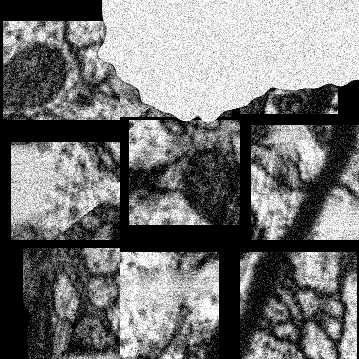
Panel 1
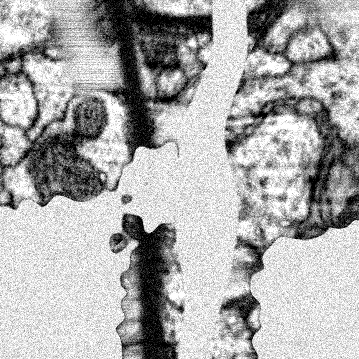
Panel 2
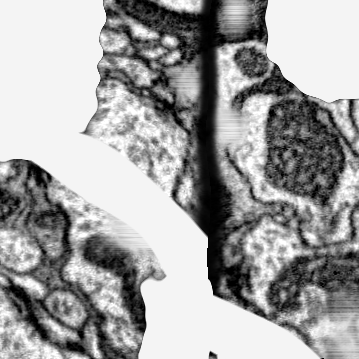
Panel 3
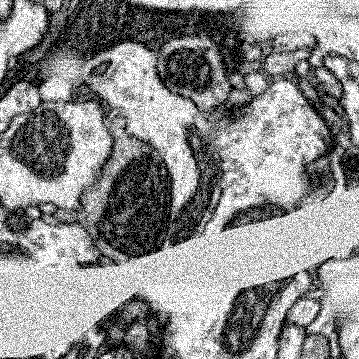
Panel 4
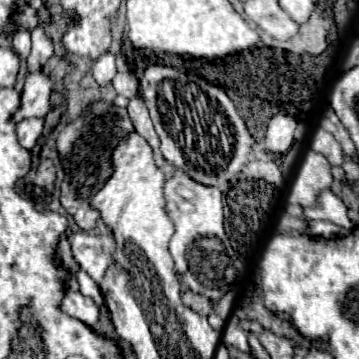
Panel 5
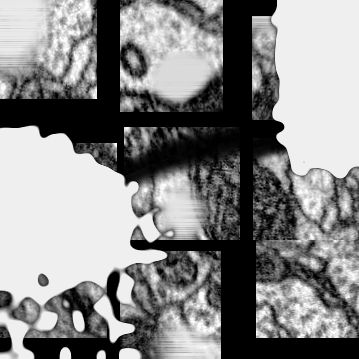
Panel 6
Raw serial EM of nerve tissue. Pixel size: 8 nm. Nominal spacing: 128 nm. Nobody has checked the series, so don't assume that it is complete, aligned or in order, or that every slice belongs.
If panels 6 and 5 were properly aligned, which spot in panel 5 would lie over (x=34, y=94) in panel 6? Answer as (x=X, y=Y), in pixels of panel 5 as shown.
(x=62, y=102)

